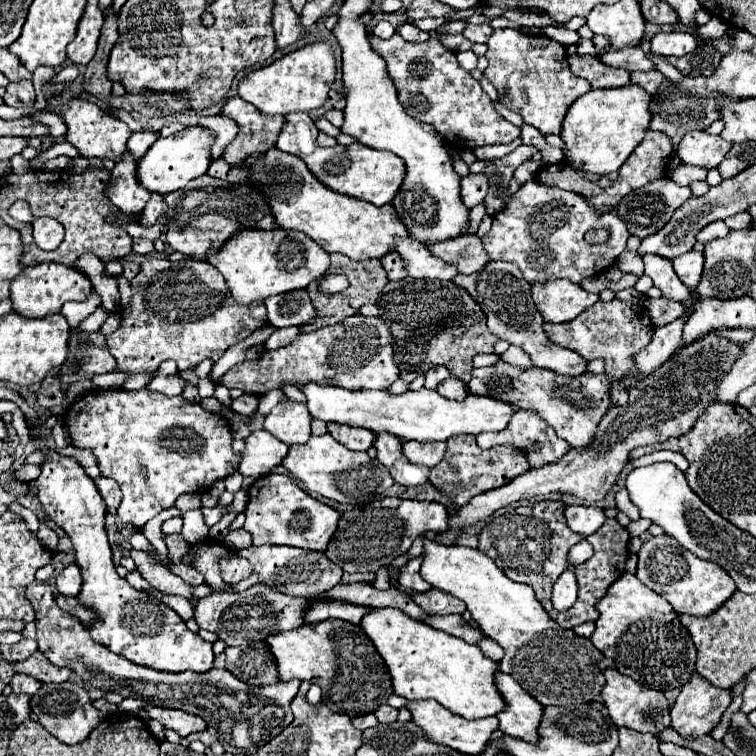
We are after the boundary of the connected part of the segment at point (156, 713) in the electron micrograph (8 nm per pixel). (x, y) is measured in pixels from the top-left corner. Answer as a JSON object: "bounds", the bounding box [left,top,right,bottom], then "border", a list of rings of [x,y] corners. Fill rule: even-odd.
{"bounds":[148,708,206,736],"border":[[[148,708],[148,714],[152,720],[158,720],[162,726],[172,728],[180,736],[188,736],[194,732],[206,730],[206,722],[194,714],[186,714],[184,710],[166,710],[166,708]]]}

